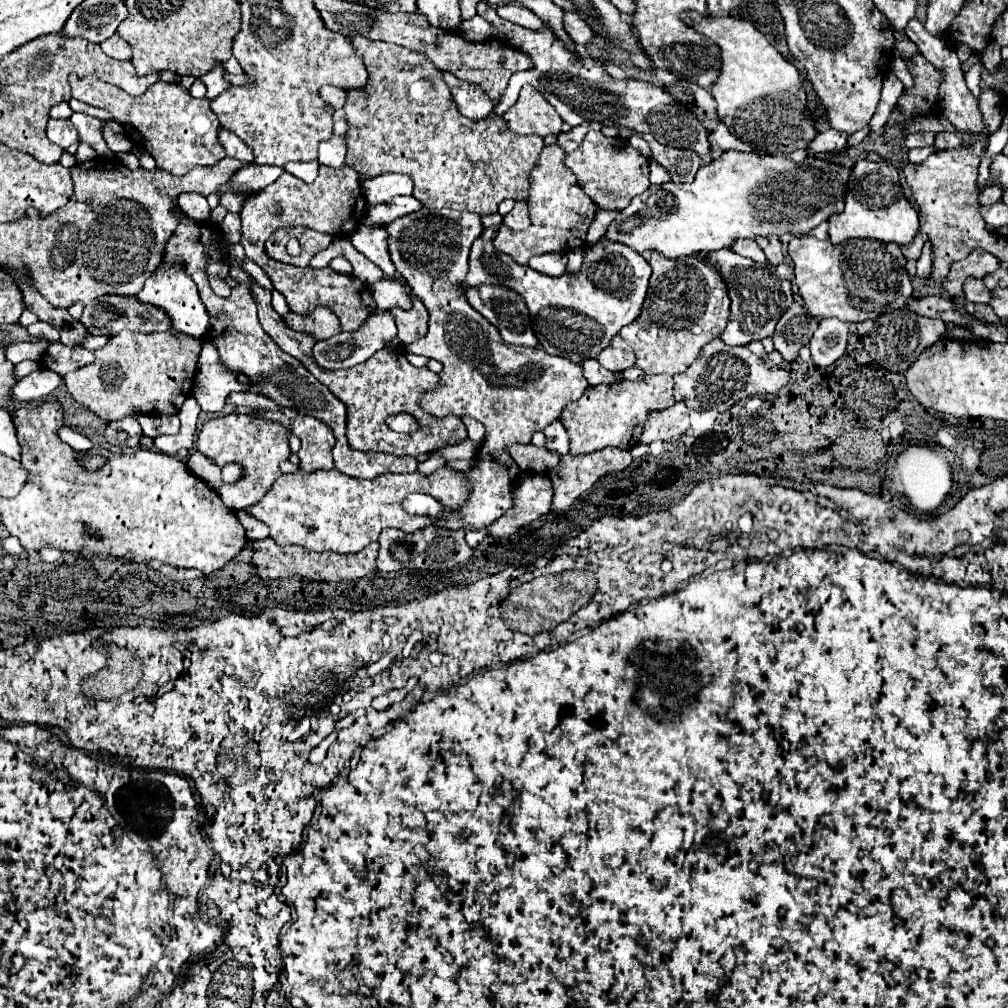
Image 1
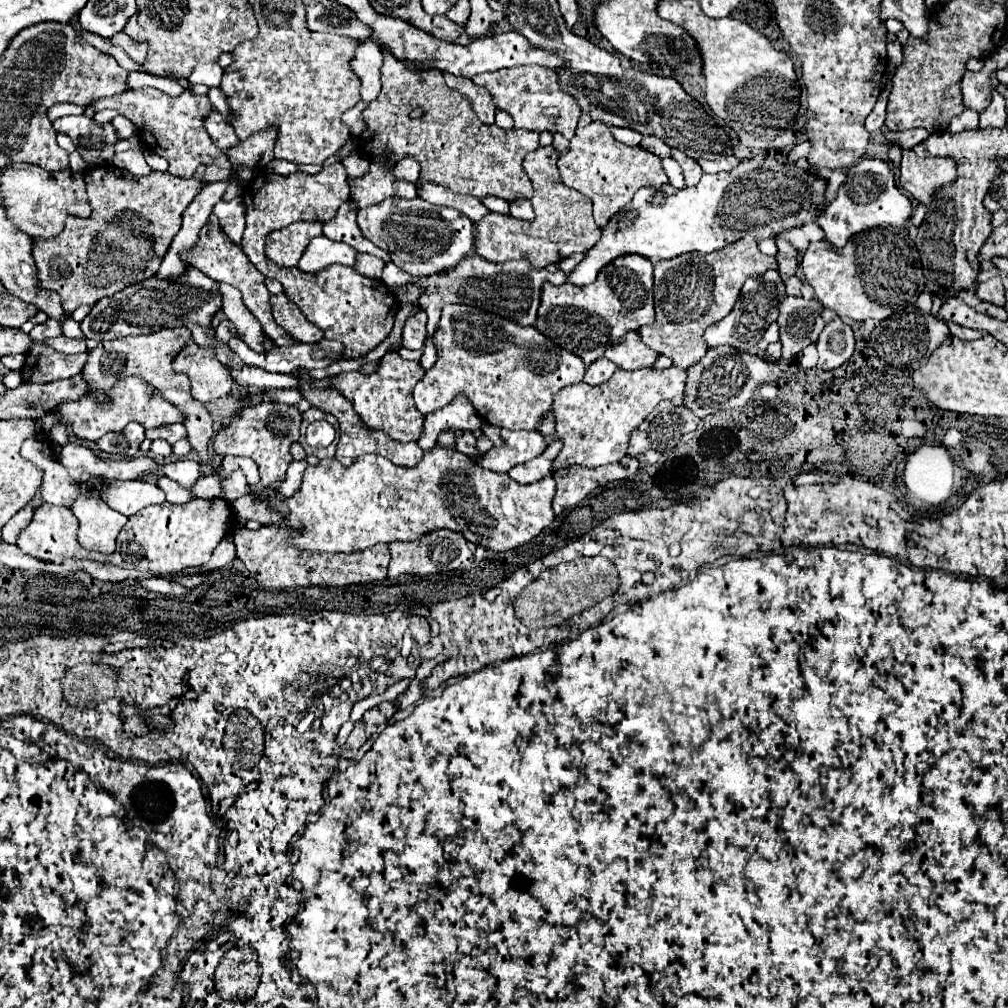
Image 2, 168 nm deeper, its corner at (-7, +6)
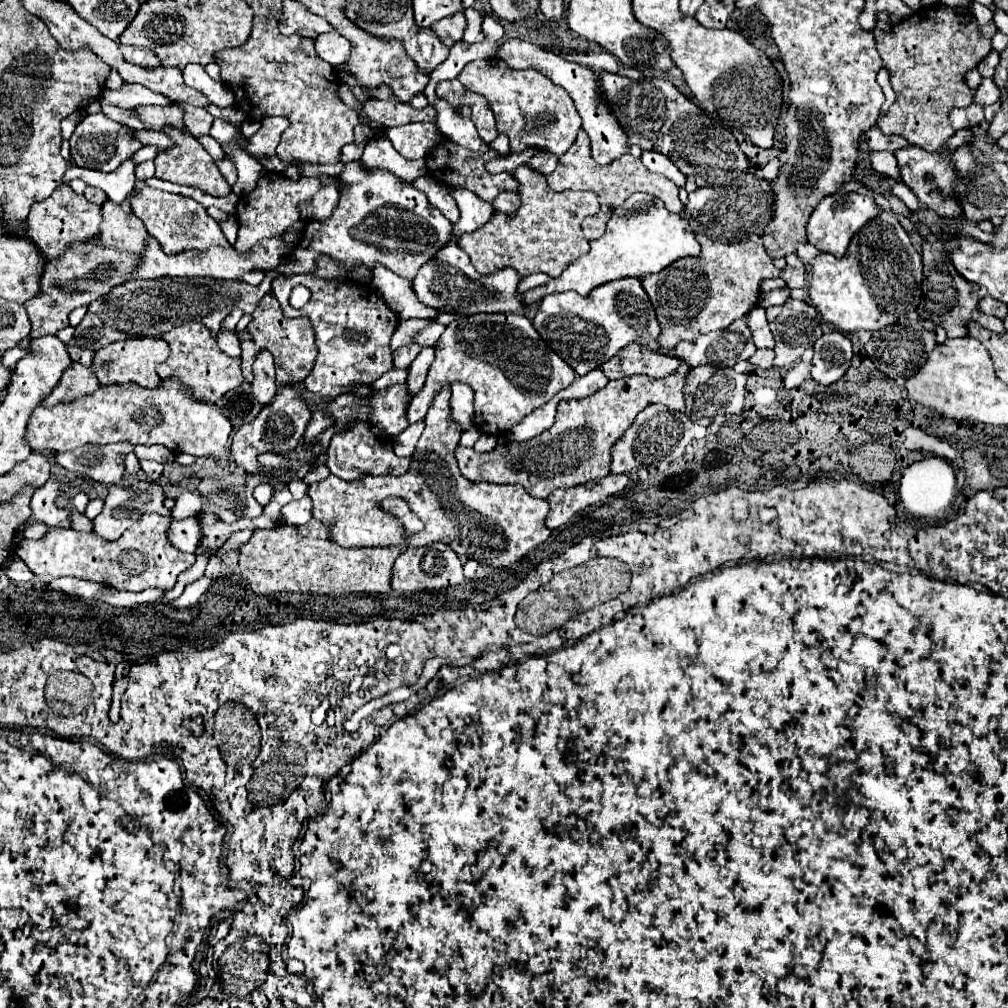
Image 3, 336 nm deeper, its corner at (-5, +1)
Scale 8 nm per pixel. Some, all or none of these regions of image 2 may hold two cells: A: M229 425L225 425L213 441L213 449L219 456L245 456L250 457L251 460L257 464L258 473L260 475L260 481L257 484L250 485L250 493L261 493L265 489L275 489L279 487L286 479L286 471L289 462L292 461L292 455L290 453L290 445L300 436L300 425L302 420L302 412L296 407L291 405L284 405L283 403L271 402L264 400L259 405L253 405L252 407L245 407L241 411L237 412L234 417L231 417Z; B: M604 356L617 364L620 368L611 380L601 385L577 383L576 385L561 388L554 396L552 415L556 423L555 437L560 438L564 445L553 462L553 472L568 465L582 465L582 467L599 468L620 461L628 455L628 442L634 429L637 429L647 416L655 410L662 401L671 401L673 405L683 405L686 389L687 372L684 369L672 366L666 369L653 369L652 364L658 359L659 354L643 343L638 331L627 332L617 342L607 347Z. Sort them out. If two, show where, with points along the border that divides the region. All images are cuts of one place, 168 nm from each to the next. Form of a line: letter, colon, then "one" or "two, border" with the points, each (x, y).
A: one
B: two, border (651, 366), (644, 366), (635, 370), (620, 369)

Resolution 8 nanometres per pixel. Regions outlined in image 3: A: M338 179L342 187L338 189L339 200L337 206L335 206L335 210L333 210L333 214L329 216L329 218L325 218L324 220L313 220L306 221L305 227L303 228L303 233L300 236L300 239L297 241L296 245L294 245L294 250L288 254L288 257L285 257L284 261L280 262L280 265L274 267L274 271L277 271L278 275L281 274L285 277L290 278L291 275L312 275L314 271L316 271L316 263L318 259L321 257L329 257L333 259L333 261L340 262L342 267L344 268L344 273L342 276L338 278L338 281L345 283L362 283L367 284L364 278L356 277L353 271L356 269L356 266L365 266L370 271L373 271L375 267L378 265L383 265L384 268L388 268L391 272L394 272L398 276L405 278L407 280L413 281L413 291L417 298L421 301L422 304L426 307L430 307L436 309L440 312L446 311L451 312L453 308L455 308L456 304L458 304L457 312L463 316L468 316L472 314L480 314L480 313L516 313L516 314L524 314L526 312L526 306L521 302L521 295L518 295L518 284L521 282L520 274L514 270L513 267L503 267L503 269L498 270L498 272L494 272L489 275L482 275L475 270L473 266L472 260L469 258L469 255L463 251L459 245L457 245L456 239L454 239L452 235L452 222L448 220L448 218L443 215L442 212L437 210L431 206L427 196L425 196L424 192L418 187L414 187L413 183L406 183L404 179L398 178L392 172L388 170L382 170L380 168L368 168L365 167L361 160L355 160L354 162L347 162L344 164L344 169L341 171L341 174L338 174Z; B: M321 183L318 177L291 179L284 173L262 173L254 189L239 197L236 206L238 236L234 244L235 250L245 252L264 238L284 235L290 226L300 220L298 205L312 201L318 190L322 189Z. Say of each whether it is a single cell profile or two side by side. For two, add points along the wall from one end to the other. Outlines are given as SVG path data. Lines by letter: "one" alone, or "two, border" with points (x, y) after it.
A: two, border (453, 239), (451, 238), (427, 261), (416, 272), (412, 280)
B: one

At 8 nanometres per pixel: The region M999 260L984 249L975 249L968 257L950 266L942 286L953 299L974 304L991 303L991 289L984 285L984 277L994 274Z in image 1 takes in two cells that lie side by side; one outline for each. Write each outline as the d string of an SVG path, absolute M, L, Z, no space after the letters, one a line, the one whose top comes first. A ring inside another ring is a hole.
M975 249L968 257L950 266L946 281L942 284L943 289L953 299L962 300L966 279L974 277L984 280L987 275L994 274L997 268L999 268L999 260L996 256L984 249Z
M970 277L964 283L962 301L989 305L991 303L991 289L986 288L983 280Z

